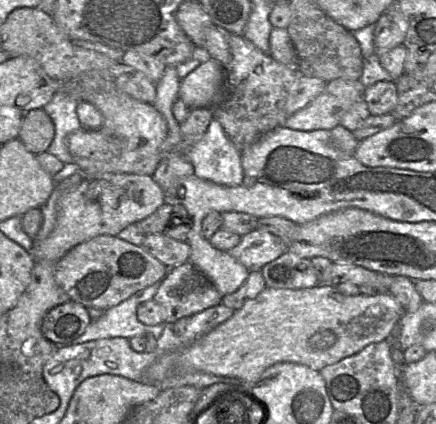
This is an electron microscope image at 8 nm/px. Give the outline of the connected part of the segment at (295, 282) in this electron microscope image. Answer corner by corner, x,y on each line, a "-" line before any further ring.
286,251
261,269
266,286
276,289
304,289
320,284
309,258

